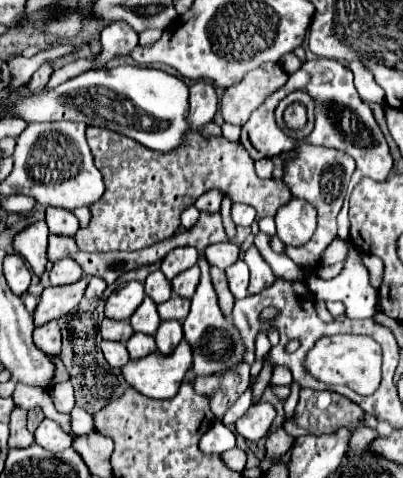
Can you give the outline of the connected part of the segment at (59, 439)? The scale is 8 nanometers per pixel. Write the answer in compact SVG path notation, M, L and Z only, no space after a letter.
M45 418L35 430L35 442L49 452L61 452L73 444L73 438L67 432L63 432L53 420Z

